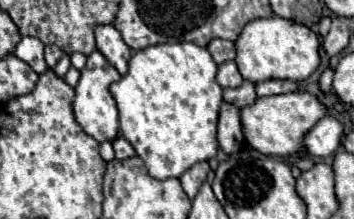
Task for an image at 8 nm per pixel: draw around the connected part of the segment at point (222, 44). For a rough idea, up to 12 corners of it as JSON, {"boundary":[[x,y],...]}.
{"boundary":[[214,38],[208,52],[218,64],[236,58],[234,42]]}

